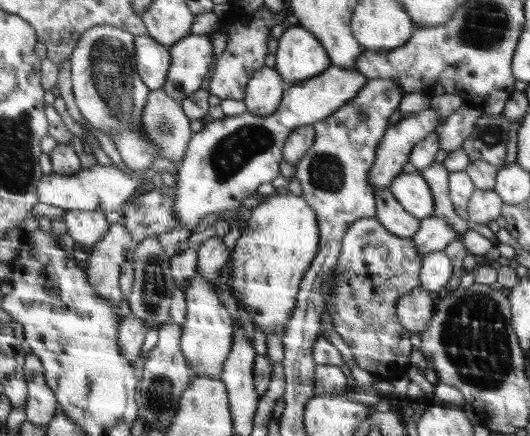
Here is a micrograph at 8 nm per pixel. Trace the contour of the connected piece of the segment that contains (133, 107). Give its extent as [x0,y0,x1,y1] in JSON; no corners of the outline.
[73,25,157,172]

